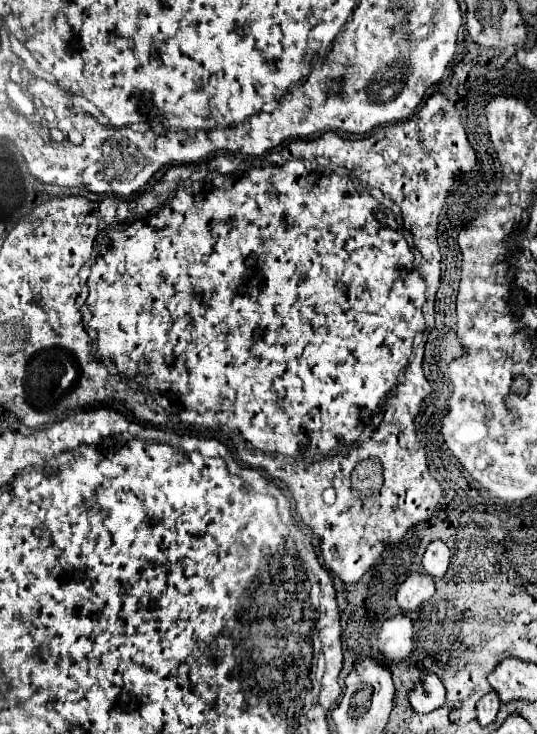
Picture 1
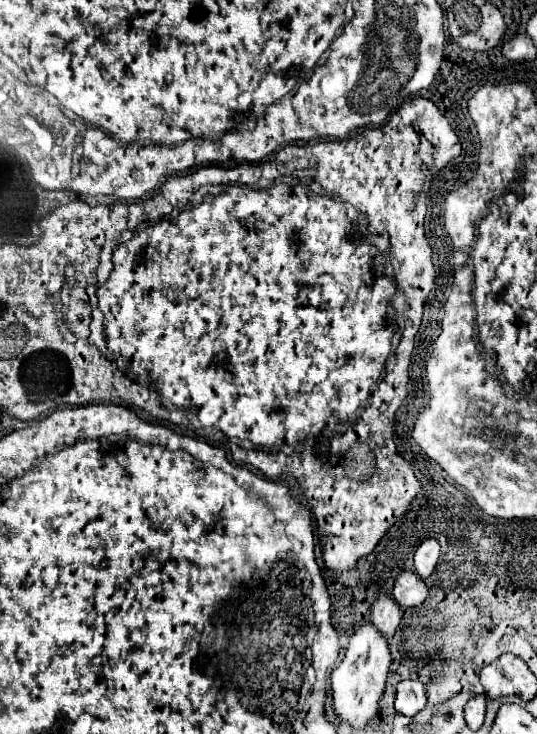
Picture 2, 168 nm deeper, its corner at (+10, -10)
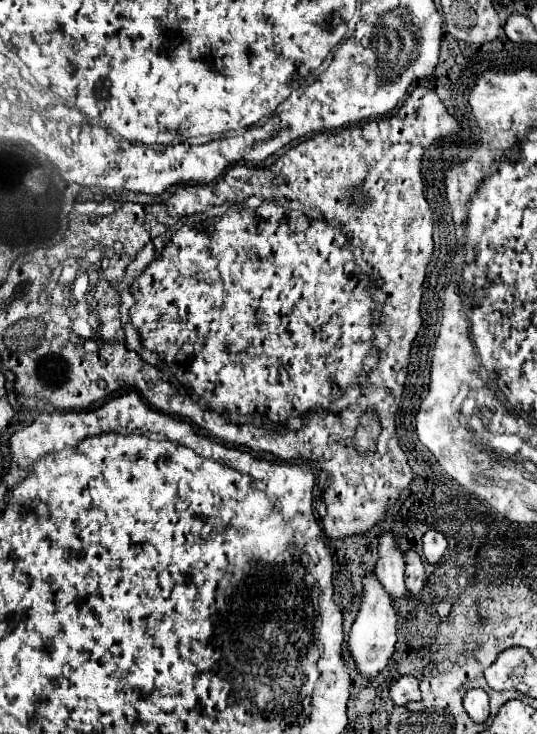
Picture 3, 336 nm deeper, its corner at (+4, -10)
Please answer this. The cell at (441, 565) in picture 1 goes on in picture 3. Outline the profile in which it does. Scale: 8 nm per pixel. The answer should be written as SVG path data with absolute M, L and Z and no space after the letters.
M428 529L424 533L422 541L424 541L424 557L430 563L436 563L442 557L442 553L446 551L446 547L448 547L446 537L440 531L436 531L436 529Z

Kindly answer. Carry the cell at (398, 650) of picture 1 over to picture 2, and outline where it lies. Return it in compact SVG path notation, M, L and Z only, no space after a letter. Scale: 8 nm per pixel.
M380 593L376 603L372 605L370 619L372 619L376 631L380 631L380 635L384 639L392 639L398 631L398 625L400 625L400 607L396 605L396 601L390 595Z

